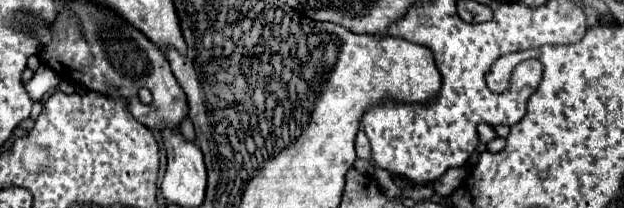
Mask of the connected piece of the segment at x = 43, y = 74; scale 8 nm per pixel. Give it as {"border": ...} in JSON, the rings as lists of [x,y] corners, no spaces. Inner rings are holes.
{"border":[[[41,64],[35,72],[35,76],[25,84],[25,88],[29,90],[29,96],[33,96],[35,100],[41,100],[45,92],[49,92],[51,88],[55,88],[59,84],[59,76],[45,64]]]}

